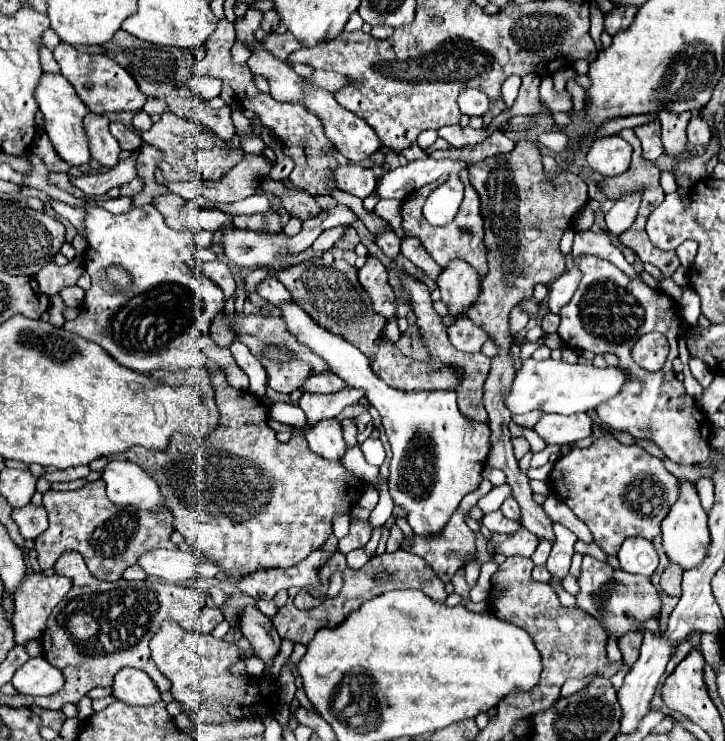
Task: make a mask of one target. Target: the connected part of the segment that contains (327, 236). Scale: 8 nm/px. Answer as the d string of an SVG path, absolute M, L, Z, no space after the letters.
M339 226L339 228L333 228L333 230L325 230L315 242L313 242L313 250L319 250L319 252L325 252L325 250L329 250L333 244L335 244L335 240L339 238L343 234L343 228Z

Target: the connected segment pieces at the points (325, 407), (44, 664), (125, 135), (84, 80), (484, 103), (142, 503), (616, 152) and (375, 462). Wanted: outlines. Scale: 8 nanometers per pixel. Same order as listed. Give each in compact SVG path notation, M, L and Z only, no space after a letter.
M347 388L341 394L329 394L329 396L303 392L299 406L307 414L309 422L319 422L325 418L333 418L335 412L341 412L345 406L355 404L363 396L365 396L365 390L361 388Z
M43 656L27 660L11 678L13 688L19 694L33 694L33 696L49 696L61 690L63 686L63 674L49 666L49 662Z
M113 122L113 124L111 124L111 132L113 132L113 136L117 138L117 142L119 142L119 146L121 146L123 150L129 150L129 152L139 150L139 146L141 146L139 134L135 134L135 132L131 132L131 130L125 130L125 126L123 126L121 122Z
M59 42L53 50L53 56L61 68L61 74L73 84L89 112L95 114L105 114L105 112L121 112L121 110L141 110L145 104L145 96L141 94L139 86L133 82L131 74L117 66L109 56L105 54L83 54L77 52L73 46Z
M465 88L459 94L459 108L467 116L483 116L489 110L489 98L475 88Z
M109 462L103 470L103 480L107 484L107 498L117 506L135 506L149 512L165 508L165 498L157 482L133 462Z
M607 136L593 142L587 154L589 166L603 176L619 176L631 164L631 146L619 136Z
M367 438L363 444L361 444L361 452L367 460L367 464L371 466L381 466L383 460L385 460L385 450L383 450L383 444L381 440L373 440L373 438Z

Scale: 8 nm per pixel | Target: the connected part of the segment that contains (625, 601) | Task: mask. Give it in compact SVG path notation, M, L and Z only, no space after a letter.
M589 554L583 556L583 568L577 582L581 586L581 592L577 594L577 606L593 614L593 618L597 618L601 626L613 632L617 638L621 638L631 630L643 630L641 622L657 618L661 610L661 598L649 578L641 578L625 570L615 570L609 564L599 562Z

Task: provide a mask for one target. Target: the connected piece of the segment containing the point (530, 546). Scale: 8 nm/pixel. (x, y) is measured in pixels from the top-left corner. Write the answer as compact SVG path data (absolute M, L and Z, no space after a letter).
M519 528L515 534L493 534L493 544L497 554L529 558L537 548L539 538L525 528Z

